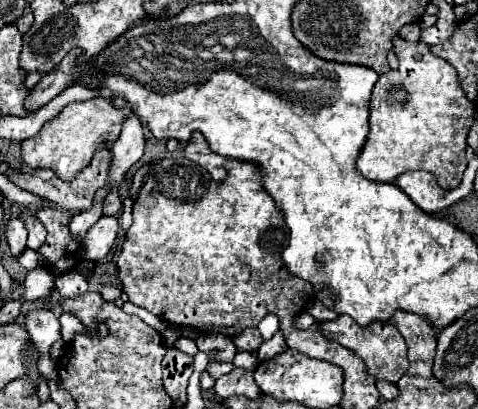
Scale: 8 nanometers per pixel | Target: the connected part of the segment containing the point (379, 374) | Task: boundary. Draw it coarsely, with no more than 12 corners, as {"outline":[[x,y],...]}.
{"outline":[[343,314],[323,322],[365,362],[375,380],[395,384],[409,368],[407,344],[393,324],[359,328]]}

